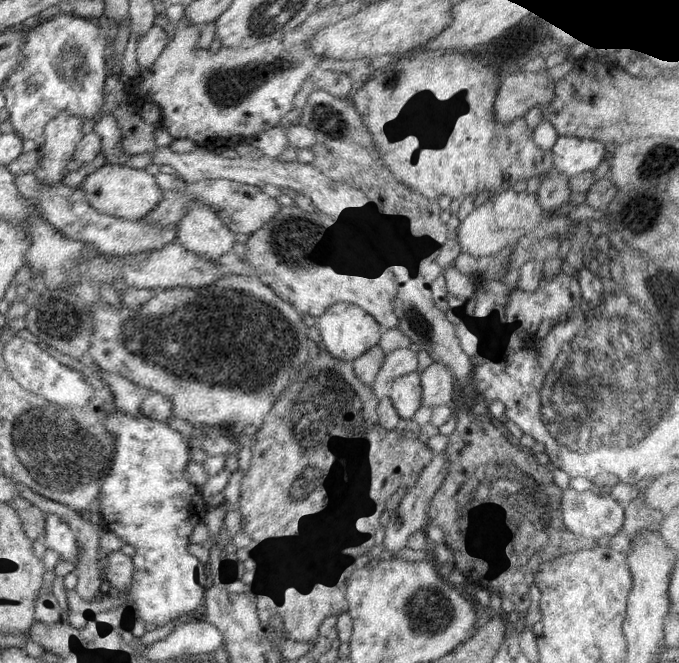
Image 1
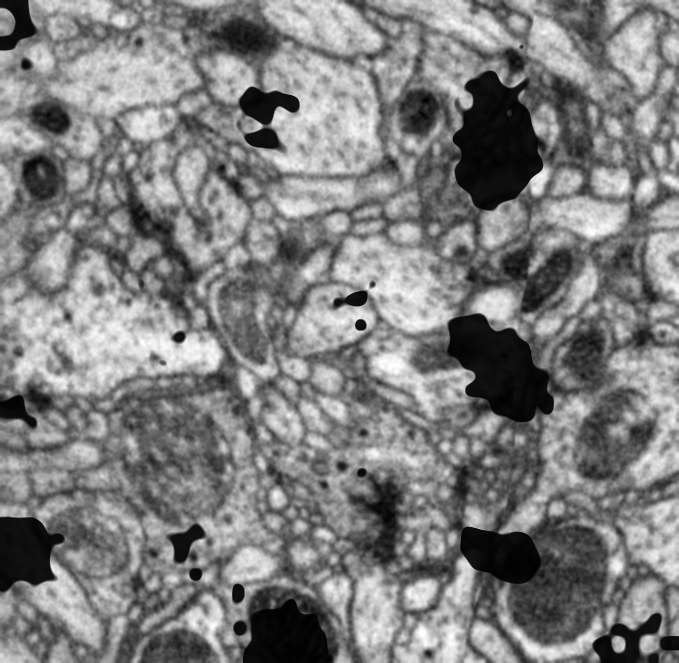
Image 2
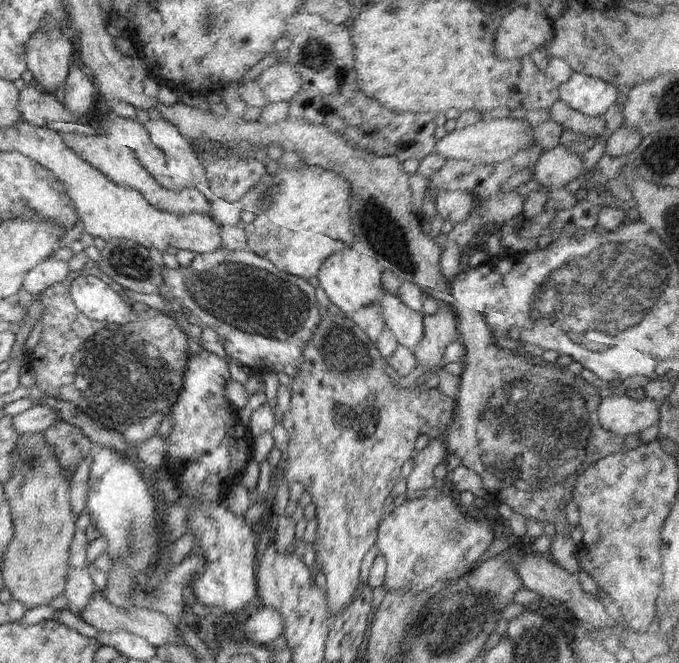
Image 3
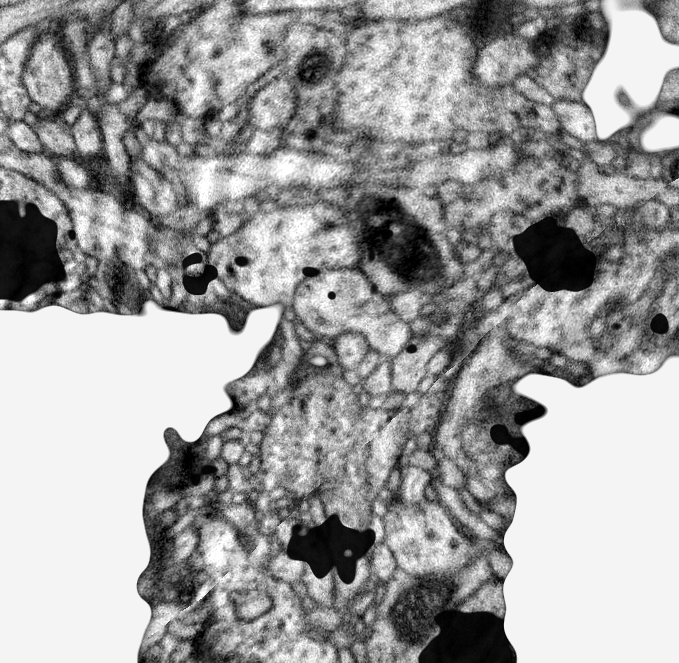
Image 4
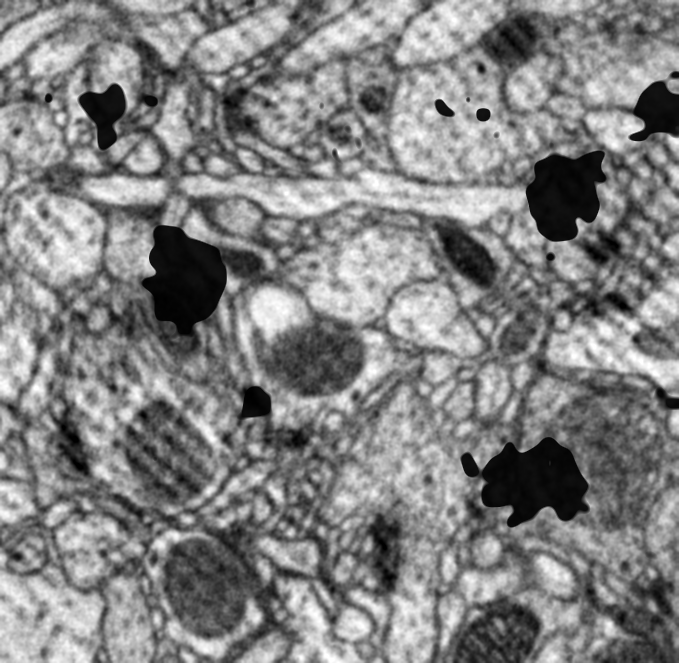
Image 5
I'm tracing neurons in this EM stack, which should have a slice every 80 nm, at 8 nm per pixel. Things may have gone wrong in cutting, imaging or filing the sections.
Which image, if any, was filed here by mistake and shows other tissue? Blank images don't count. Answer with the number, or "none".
none

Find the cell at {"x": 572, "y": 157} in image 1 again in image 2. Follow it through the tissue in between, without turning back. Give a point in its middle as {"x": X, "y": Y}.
{"x": 145, "y": 125}

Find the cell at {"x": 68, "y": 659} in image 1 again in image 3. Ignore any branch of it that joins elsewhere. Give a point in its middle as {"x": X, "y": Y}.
{"x": 128, "y": 644}

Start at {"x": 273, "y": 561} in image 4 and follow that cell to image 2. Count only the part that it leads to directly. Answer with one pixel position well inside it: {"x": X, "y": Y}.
{"x": 423, "y": 592}

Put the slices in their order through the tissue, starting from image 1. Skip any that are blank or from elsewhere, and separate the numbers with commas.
1, 3, 4, 5, 2

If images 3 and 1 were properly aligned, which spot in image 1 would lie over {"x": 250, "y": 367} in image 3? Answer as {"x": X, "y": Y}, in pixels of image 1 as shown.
{"x": 210, "y": 439}

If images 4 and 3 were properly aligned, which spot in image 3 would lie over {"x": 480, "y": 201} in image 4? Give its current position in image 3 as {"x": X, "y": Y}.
{"x": 449, "y": 182}

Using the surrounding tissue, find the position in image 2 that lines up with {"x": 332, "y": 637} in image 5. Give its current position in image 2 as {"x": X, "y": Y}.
{"x": 446, "y": 601}

